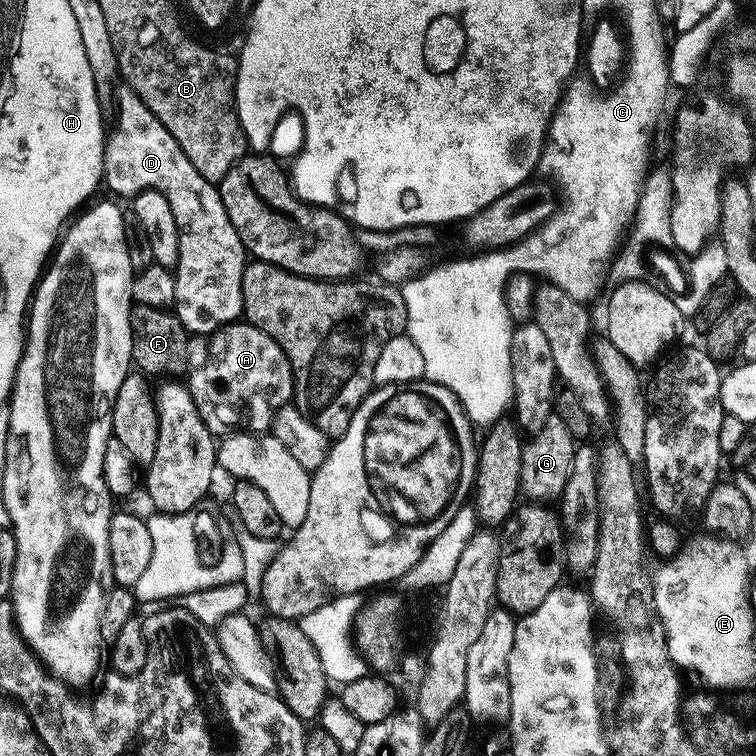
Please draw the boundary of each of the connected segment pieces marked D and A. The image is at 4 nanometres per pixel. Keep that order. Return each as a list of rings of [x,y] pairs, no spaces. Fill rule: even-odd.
[[[117,115],[114,120],[114,127],[107,137],[104,145],[104,178],[103,183],[108,184],[112,192],[117,192],[120,196],[131,198],[137,196],[139,192],[160,192],[166,202],[170,202],[170,210],[174,214],[174,220],[177,222],[180,231],[180,244],[244,244],[242,238],[238,238],[238,230],[234,230],[234,222],[226,214],[226,206],[222,206],[220,189],[217,185],[210,183],[198,170],[194,170],[194,165],[186,154],[182,154],[182,146],[174,142],[171,136],[169,140],[146,140],[146,132],[136,130],[134,124],[122,124],[122,117]]]
[[[233,322],[217,328],[210,340],[208,361],[197,368],[195,365],[186,376],[186,387],[198,406],[202,422],[206,422],[213,434],[225,430],[267,433],[272,426],[274,409],[289,403],[294,396],[292,367],[282,346],[278,346],[270,334],[247,322]],[[271,392],[272,404],[268,401]]]

